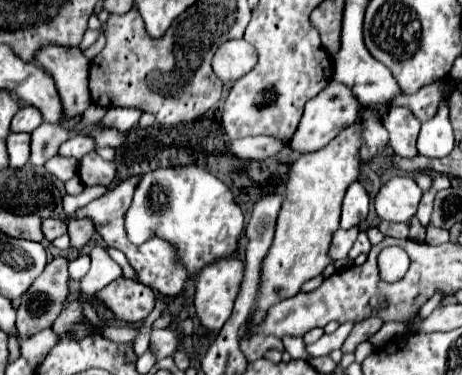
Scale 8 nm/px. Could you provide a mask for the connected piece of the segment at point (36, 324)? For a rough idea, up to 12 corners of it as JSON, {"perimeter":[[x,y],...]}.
{"perimeter":[[54,257],[22,295],[20,339],[50,327],[68,295],[68,259]]}

